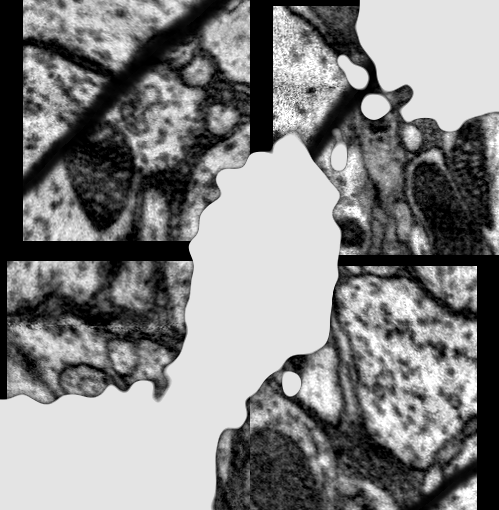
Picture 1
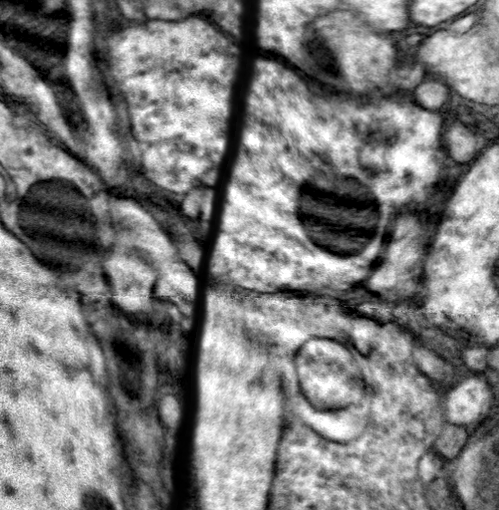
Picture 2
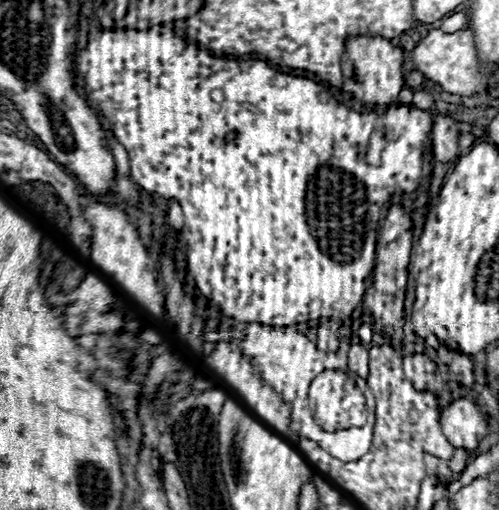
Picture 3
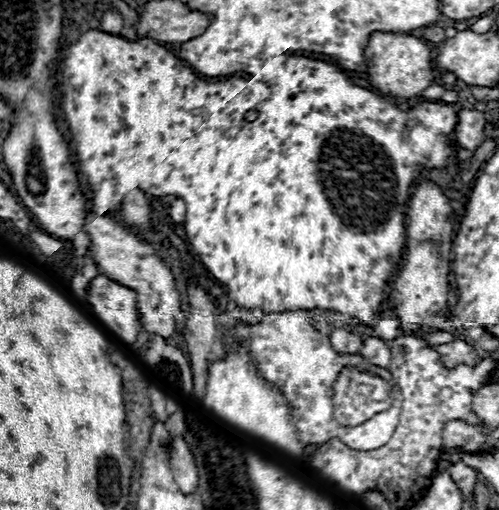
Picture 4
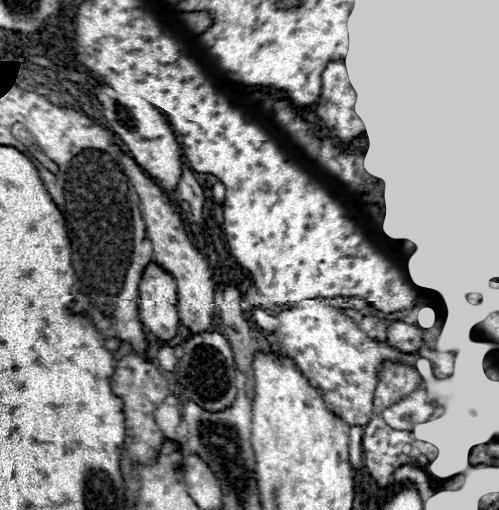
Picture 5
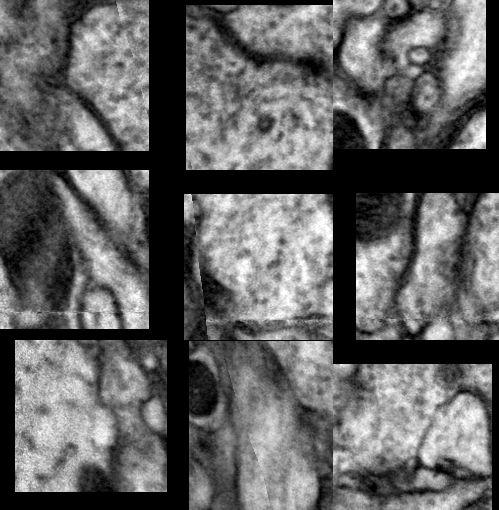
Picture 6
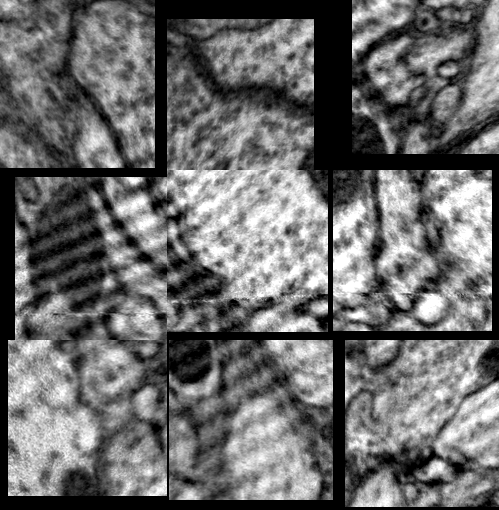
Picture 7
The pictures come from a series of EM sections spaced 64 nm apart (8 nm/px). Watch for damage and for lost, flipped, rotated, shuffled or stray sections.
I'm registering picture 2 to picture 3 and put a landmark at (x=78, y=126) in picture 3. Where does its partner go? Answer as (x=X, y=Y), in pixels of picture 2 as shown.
(x=96, y=121)

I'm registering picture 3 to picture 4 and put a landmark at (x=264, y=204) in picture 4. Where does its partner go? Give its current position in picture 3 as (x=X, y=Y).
(x=260, y=240)

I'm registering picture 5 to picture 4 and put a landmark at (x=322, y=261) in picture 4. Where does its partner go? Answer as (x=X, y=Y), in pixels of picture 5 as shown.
(x=359, y=257)

